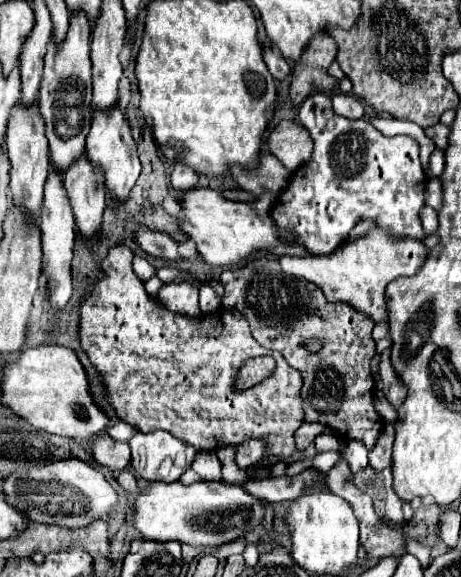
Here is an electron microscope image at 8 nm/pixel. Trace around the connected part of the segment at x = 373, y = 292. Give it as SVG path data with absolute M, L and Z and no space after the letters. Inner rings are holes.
M374 229L364 237L342 245L330 257L280 257L282 271L302 277L322 287L328 301L344 301L356 311L370 315L376 323L390 323L386 307L386 285L398 277L412 277L422 269L428 249L422 241L392 239L382 229Z

